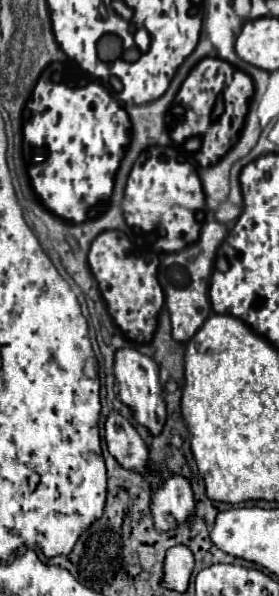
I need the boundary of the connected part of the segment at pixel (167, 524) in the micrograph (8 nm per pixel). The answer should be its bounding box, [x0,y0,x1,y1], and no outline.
[150,473,196,531]

